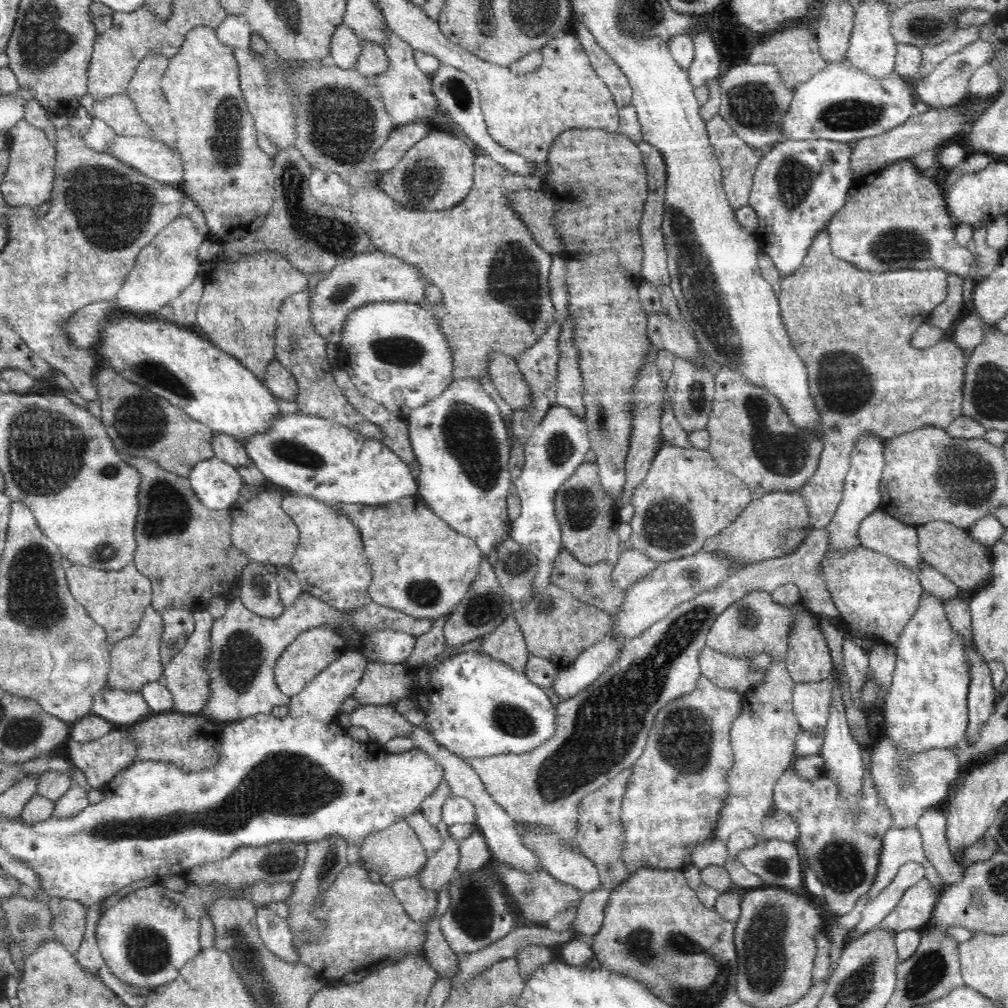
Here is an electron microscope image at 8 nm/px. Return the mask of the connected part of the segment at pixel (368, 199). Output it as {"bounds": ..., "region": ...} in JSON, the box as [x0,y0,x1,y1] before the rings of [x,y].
{"bounds":[348,154,556,381],"region":[[[482,154],[474,160],[473,187],[466,198],[442,211],[415,211],[406,209],[388,196],[382,188],[362,188],[348,200],[348,208],[356,223],[368,233],[370,241],[384,253],[403,259],[428,275],[439,288],[442,306],[433,306],[426,299],[421,308],[434,313],[442,334],[452,351],[454,381],[486,378],[489,354],[502,352],[514,359],[530,348],[550,326],[556,309],[549,289],[552,255],[534,241],[528,227],[513,210],[507,207],[507,198],[518,189],[540,189],[543,181],[538,175],[516,174],[506,170],[492,157]]]}

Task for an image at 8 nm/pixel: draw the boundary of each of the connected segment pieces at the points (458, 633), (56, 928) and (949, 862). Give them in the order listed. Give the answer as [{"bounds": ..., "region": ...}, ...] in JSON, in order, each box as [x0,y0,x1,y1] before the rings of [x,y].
[{"bounds":[444,556,515,648],"region":[[[483,556],[480,562],[478,576],[476,576],[474,582],[469,586],[466,596],[464,596],[462,602],[451,612],[449,619],[444,625],[444,646],[446,648],[460,647],[466,644],[466,642],[476,640],[476,638],[494,632],[510,613],[514,613],[515,605],[510,596],[502,590],[502,585],[498,583],[493,561]]]},{"bounds":[48,897,87,955],"region":[[[51,897],[48,900],[52,918],[51,929],[55,940],[76,955],[84,940],[87,908],[70,898]]]},{"bounds":[916,808,965,886],"region":[[[939,808],[925,810],[916,821],[923,840],[923,850],[944,884],[950,886],[962,880],[965,868],[954,862],[947,843],[947,813]]]}]

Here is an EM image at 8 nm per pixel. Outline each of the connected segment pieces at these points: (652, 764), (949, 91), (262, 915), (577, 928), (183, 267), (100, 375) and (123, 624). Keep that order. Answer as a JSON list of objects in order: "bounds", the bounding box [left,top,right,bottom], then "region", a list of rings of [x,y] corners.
[{"bounds":[620,675,744,874],"region":[[[702,675],[697,680],[696,688],[690,694],[685,694],[684,696],[679,696],[677,699],[671,700],[658,712],[643,754],[632,767],[632,776],[630,776],[630,782],[628,782],[628,786],[626,786],[626,794],[624,794],[621,802],[620,823],[624,825],[624,828],[622,828],[622,831],[624,831],[624,840],[622,841],[625,842],[623,858],[630,874],[642,867],[678,869],[682,871],[692,862],[692,850],[698,848],[701,842],[709,839],[717,831],[718,817],[720,816],[723,800],[728,798],[728,790],[730,790],[730,785],[728,785],[728,781],[726,781],[726,775],[732,768],[732,765],[734,765],[734,752],[731,746],[732,724],[734,724],[734,721],[738,720],[743,704],[744,697],[742,695],[730,689],[720,688],[717,684],[714,684],[711,680],[708,680]]]},{"bounds":[912,39,993,108],"region":[[[981,39],[971,42],[966,48],[945,58],[928,76],[912,81],[916,98],[928,104],[930,108],[950,108],[957,106],[968,98],[968,83],[970,77],[980,66],[988,63],[993,55],[993,48],[989,42]]]},{"bounds":[256,907,298,963],"region":[[[266,907],[256,910],[258,932],[266,947],[284,961],[297,963],[298,953],[293,947],[293,936],[286,919]]]},{"bounds":[571,886,611,939],"region":[[[602,886],[594,892],[583,894],[571,930],[579,936],[582,934],[583,936],[590,936],[591,939],[601,929],[610,895],[611,891]]]},{"bounds":[116,217,207,316],"region":[[[178,217],[165,226],[154,241],[138,254],[134,270],[126,276],[126,281],[118,291],[116,302],[121,310],[135,316],[150,316],[180,296],[198,276],[201,265],[199,249],[206,240],[207,236],[194,227],[190,217]]]},{"bounds":[94,367,215,477],"region":[[[109,367],[97,369],[94,376],[98,381],[96,388],[101,401],[101,422],[120,454],[154,459],[168,472],[184,477],[189,476],[195,464],[215,456],[211,447],[215,433],[206,424],[190,418],[183,408],[133,384]]]},{"bounds":[66,563,153,646],"region":[[[133,563],[119,571],[103,571],[92,567],[74,564],[66,571],[66,579],[74,598],[86,609],[107,634],[110,646],[126,636],[132,636],[140,626],[140,620],[151,606],[153,588],[151,580],[144,576]]]}]

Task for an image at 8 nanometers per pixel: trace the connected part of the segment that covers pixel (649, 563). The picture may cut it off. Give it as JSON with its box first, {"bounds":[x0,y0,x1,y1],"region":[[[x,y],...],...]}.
{"bounds":[612,547,660,591],"region":[[[626,547],[621,551],[618,562],[615,564],[612,573],[612,580],[615,586],[626,591],[639,578],[649,575],[660,562],[654,562],[645,554],[632,548]]]}

